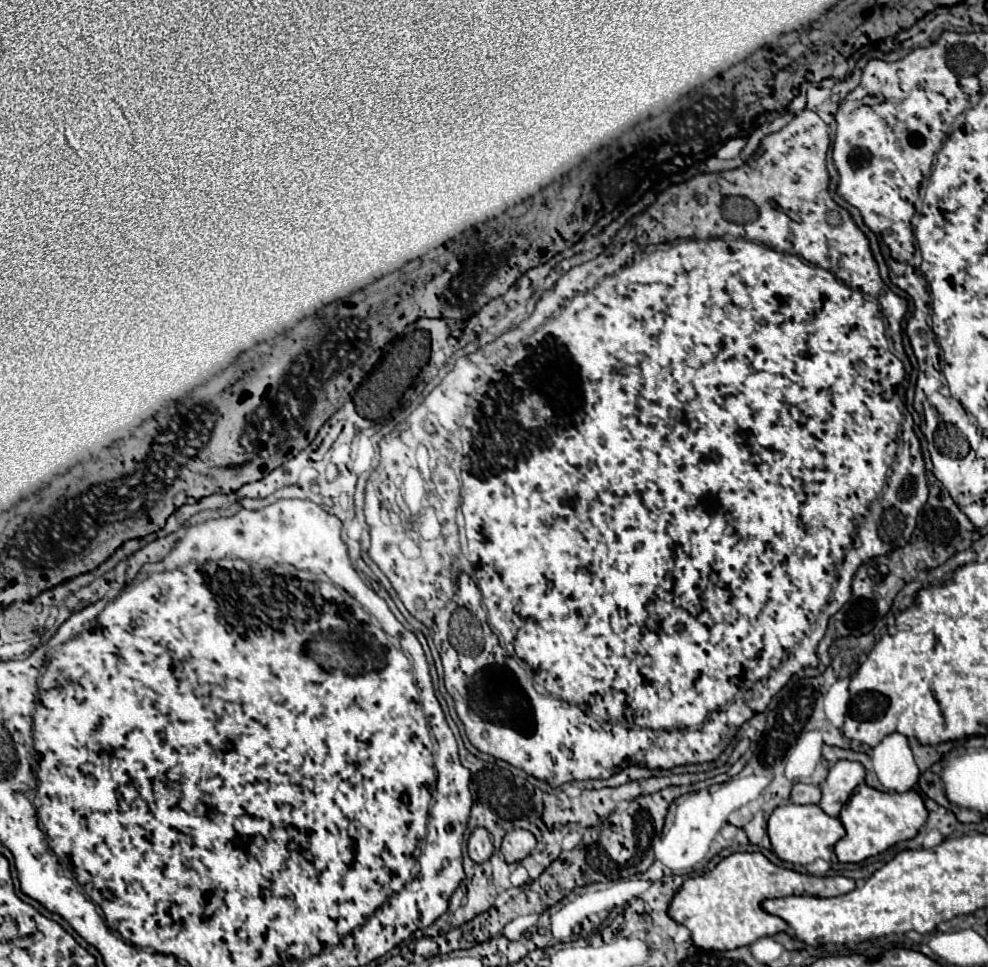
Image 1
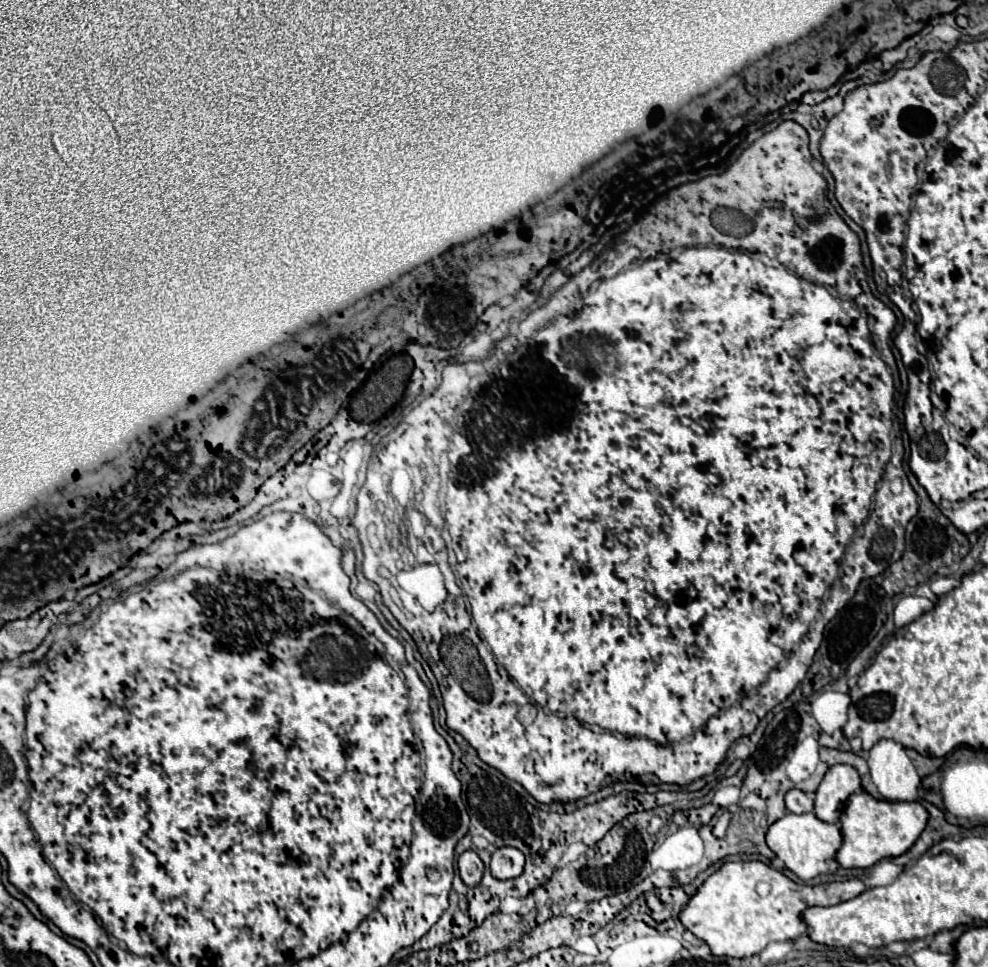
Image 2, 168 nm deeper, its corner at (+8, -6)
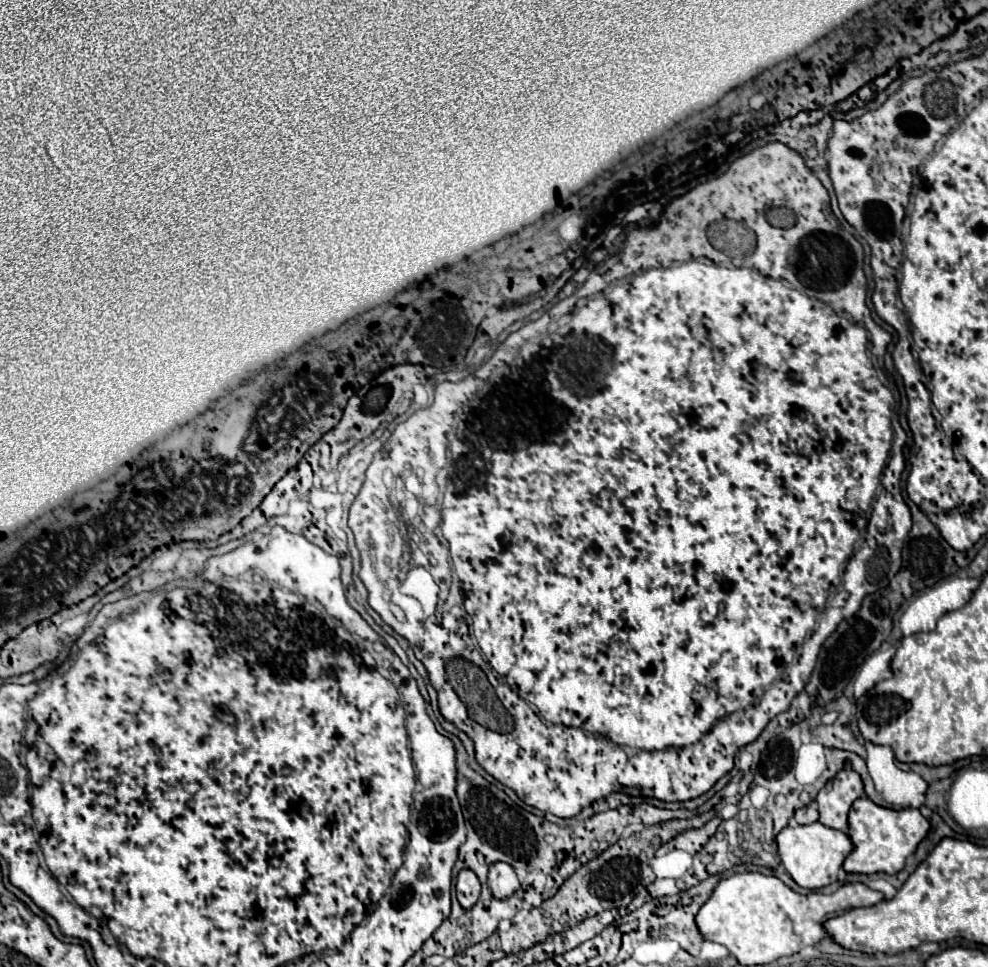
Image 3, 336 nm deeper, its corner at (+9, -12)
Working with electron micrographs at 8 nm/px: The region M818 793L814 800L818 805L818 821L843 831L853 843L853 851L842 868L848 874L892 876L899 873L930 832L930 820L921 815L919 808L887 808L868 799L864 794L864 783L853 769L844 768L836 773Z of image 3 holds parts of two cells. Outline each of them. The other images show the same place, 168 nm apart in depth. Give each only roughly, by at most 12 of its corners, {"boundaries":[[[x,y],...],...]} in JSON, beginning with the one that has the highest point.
{"boundaries":[[[853,769],[829,779],[814,802],[819,822],[847,834],[864,783]],[[865,795],[848,816],[846,873],[892,876],[930,820]]]}

